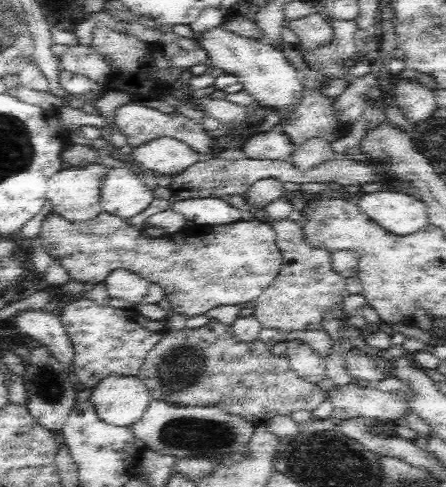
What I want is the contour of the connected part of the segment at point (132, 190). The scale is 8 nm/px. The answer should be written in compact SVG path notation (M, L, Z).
M120 164L120 169L109 167L100 193L100 211L127 222L144 213L153 201L147 175L142 170L131 170L124 169L123 164Z

